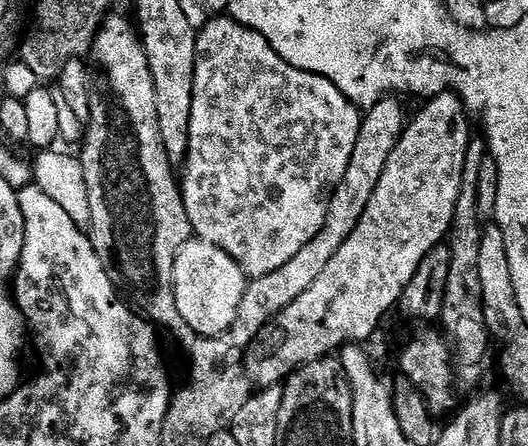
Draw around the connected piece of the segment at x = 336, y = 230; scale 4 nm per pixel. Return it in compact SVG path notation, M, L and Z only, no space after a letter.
M386 96L364 111L359 136L355 139L355 152L351 152L351 164L347 164L347 172L343 175L343 180L339 180L339 184L335 188L333 198L329 201L329 211L325 217L325 223L323 228L319 228L315 240L311 240L306 246L299 248L299 253L293 259L287 260L287 264L283 264L283 268L279 268L262 278L252 279L248 283L247 290L251 295L251 302L253 298L254 327L260 328L264 326L269 319L274 318L287 304L291 304L300 294L307 292L307 288L311 288L311 284L315 284L315 276L319 276L319 272L323 272L323 268L327 268L331 256L335 256L335 252L339 252L339 248L343 248L343 240L347 240L347 236L351 236L355 224L363 216L363 212L379 184L379 176L383 176L383 168L387 168L387 160L391 156L391 152L395 152L395 144L399 144L401 134L407 125L407 113L405 114L404 108L395 99L396 97Z

